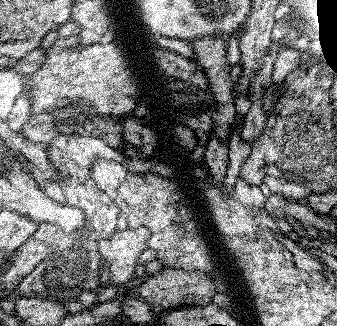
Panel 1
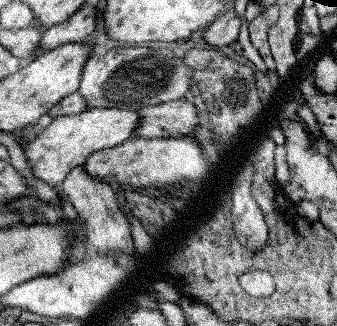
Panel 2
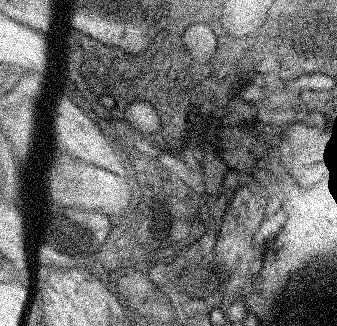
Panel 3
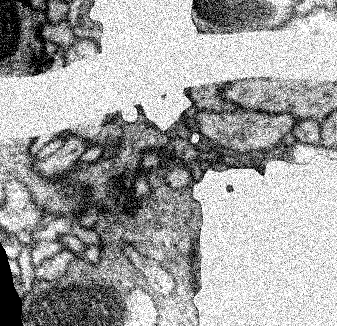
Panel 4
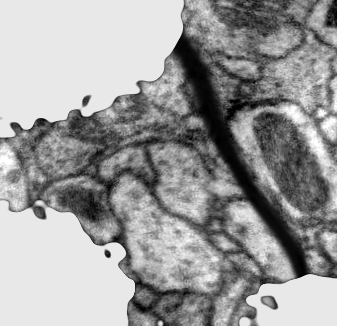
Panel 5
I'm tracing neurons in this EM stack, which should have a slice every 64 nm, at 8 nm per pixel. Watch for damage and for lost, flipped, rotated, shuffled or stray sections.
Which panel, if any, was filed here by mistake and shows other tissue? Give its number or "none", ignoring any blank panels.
1

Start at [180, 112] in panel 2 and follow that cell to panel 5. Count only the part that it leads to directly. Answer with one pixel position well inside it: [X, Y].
[130, 157]

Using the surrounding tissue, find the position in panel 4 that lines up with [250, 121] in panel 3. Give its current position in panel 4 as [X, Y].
[79, 212]

